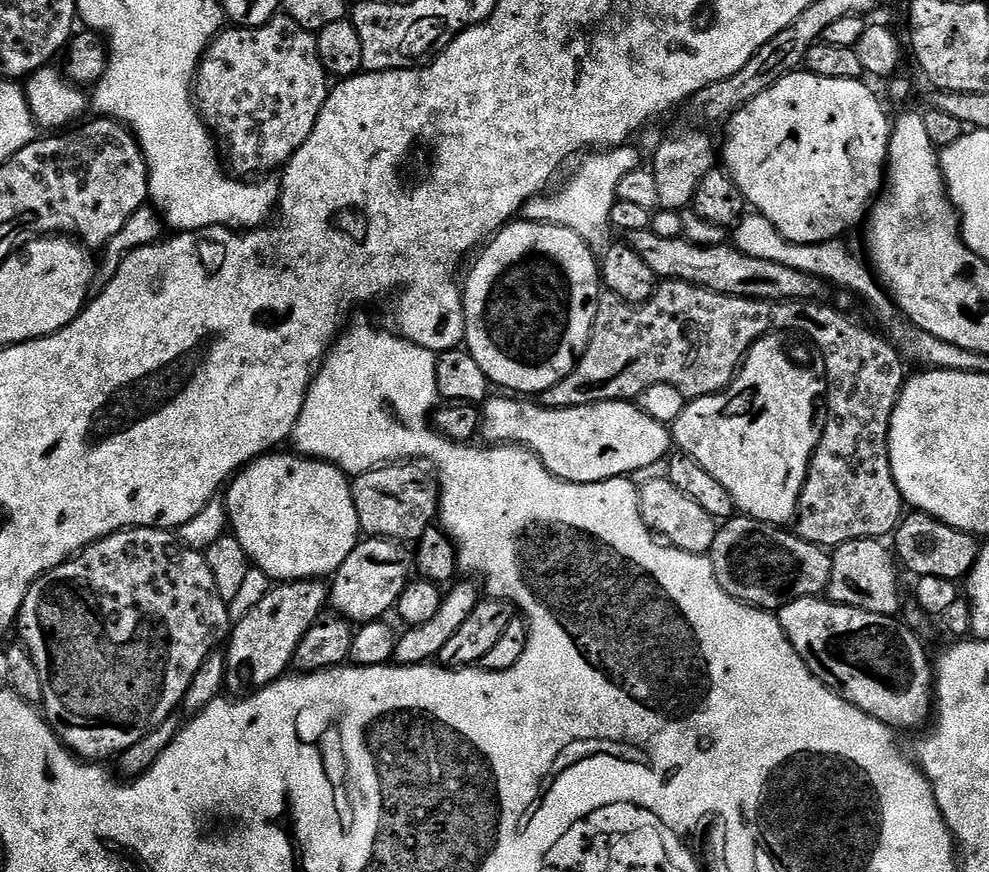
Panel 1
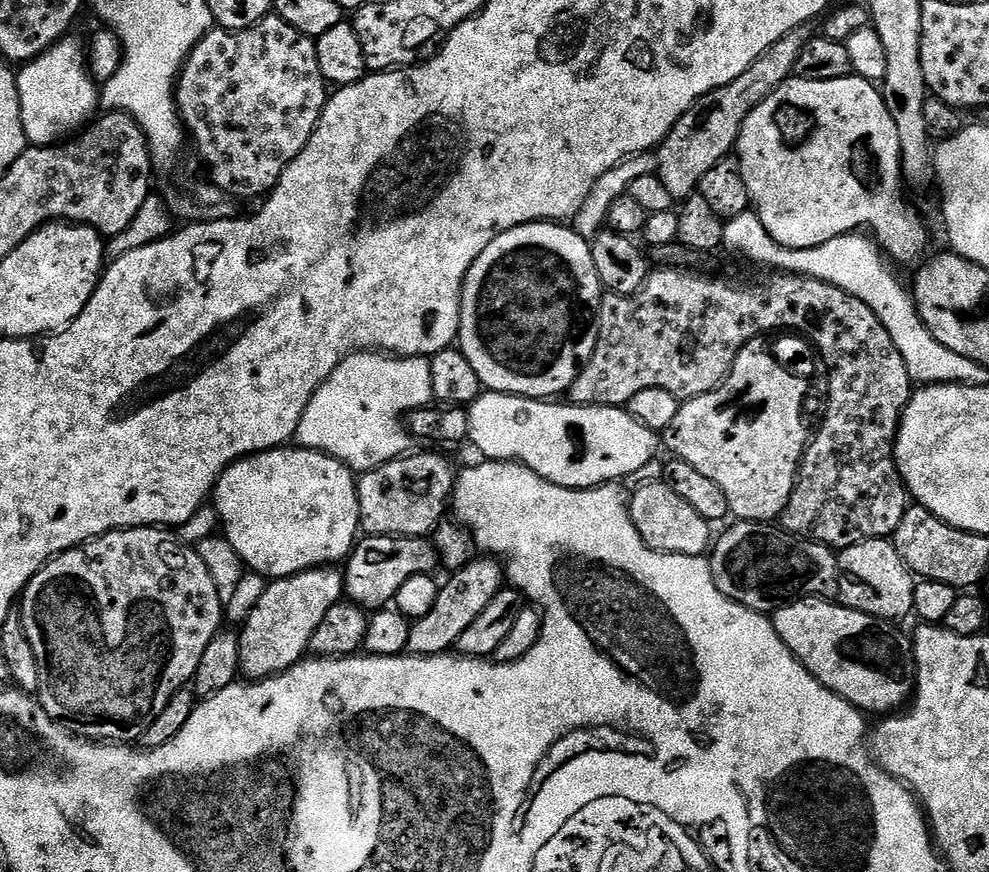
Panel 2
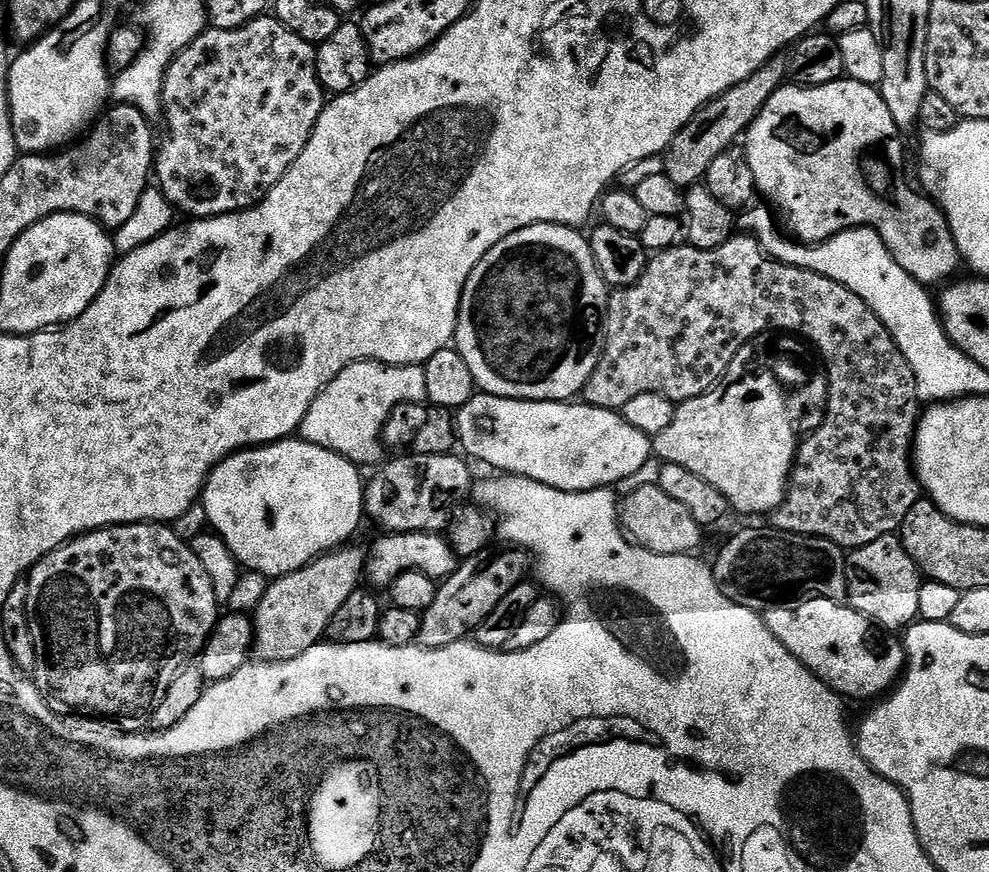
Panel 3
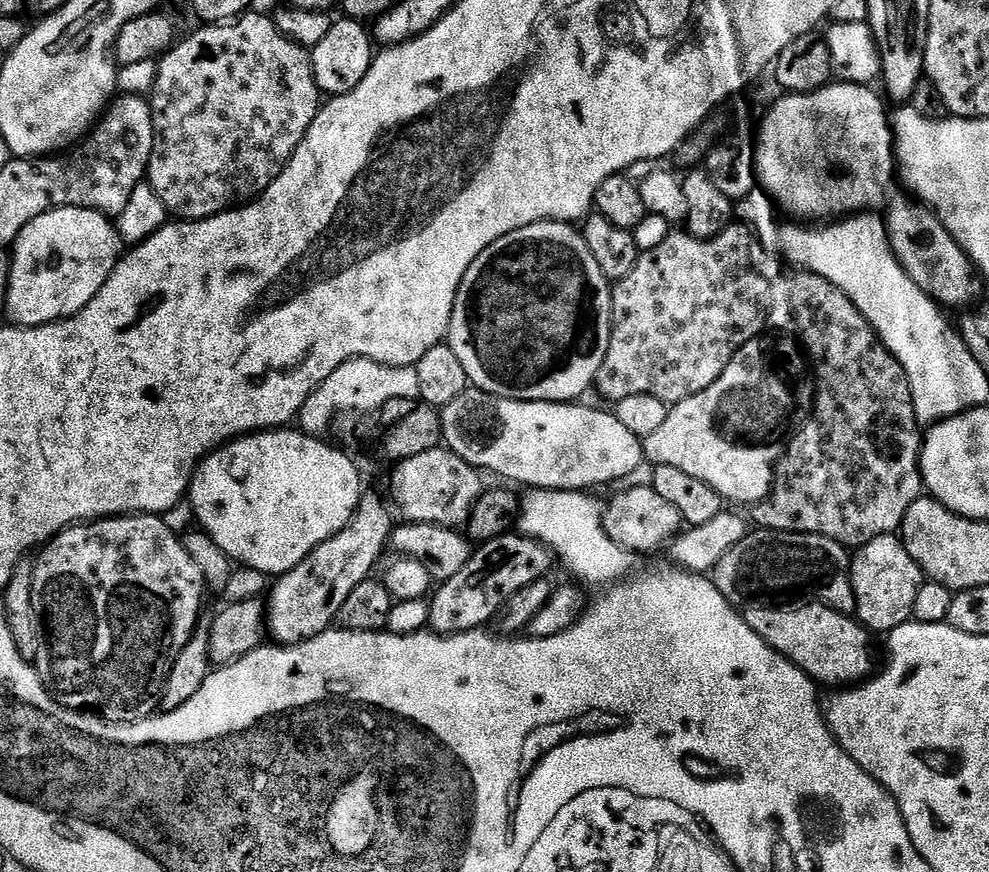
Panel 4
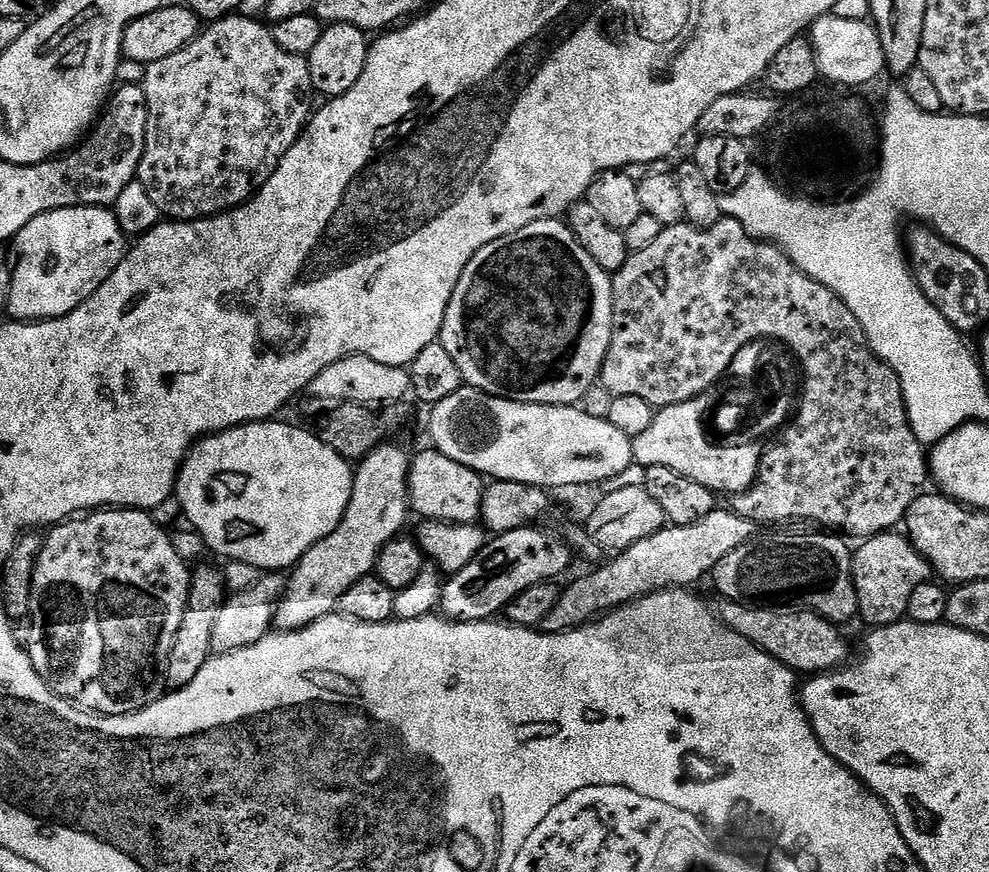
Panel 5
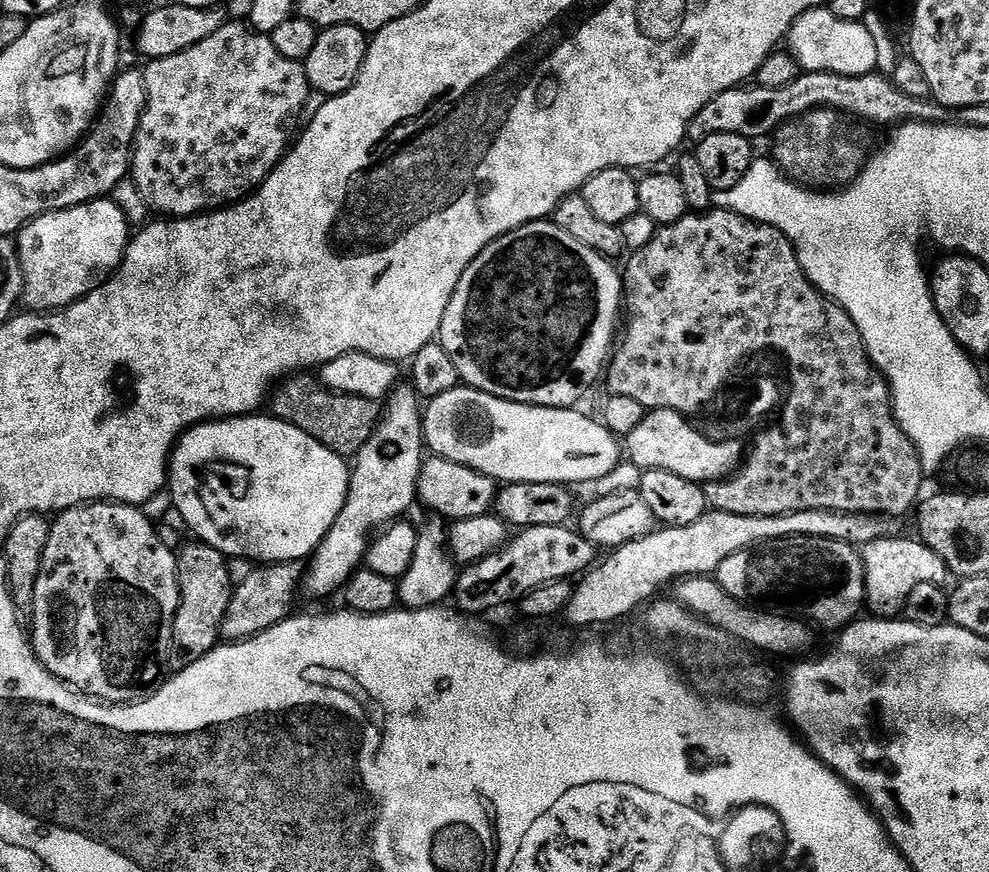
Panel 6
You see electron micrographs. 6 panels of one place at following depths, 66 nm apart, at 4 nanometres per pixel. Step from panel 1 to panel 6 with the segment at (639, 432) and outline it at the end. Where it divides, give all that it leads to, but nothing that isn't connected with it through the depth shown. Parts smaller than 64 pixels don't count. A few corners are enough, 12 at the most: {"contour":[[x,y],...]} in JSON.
{"contour":[[461,386],[427,401],[435,455],[504,484],[595,481],[622,444],[575,407]]}

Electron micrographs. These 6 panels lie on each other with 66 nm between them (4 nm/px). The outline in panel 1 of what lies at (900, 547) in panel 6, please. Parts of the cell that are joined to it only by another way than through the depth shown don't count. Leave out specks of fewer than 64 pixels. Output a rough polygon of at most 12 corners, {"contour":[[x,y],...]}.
{"contour":[[883,539],[840,544],[834,604],[899,617],[900,572]]}

